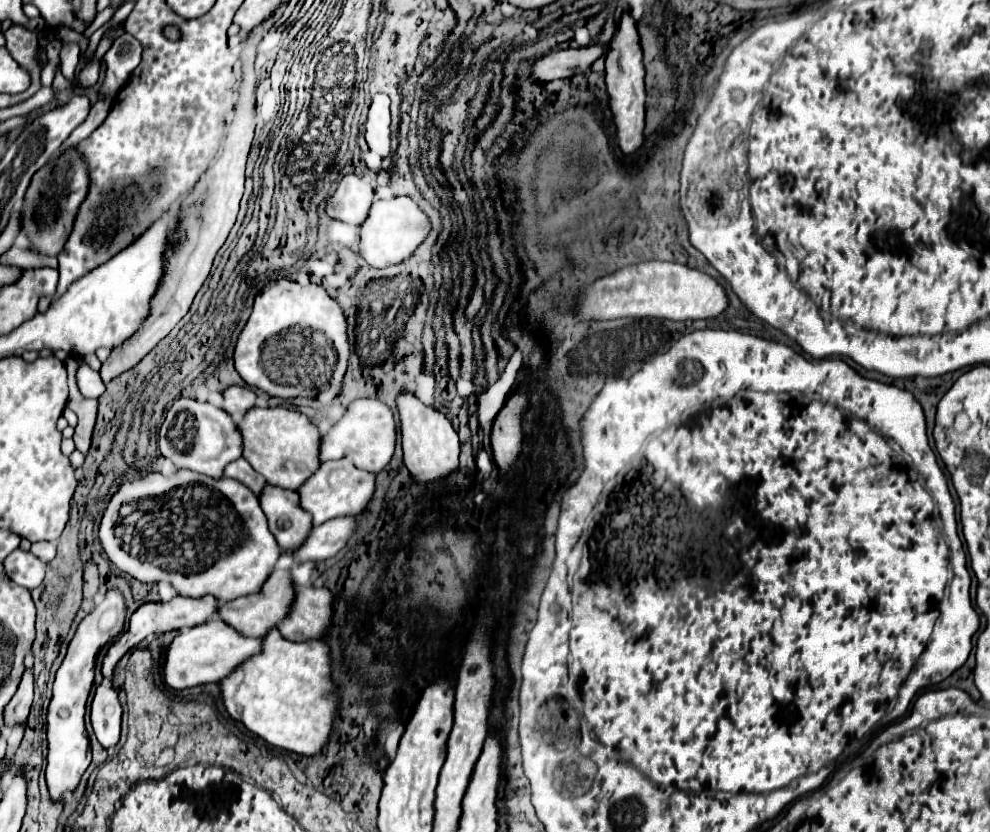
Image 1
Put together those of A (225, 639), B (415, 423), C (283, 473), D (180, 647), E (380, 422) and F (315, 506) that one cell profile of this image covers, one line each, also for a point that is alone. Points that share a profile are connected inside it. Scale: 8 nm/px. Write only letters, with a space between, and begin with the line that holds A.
A D
B
C
E
F

